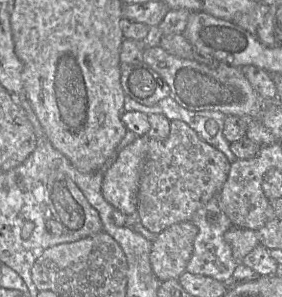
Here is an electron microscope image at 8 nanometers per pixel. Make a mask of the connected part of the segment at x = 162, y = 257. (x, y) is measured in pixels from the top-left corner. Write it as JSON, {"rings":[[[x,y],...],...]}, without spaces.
{"rings":[[[184,221],[171,225],[155,237],[149,260],[159,281],[178,279],[186,271],[197,233],[195,224]]]}

